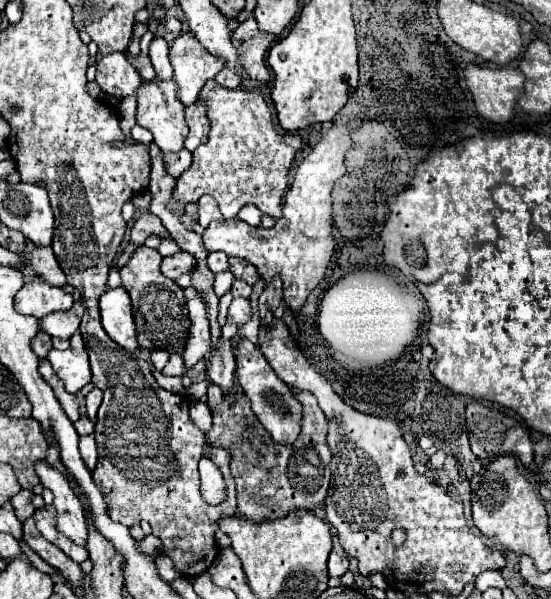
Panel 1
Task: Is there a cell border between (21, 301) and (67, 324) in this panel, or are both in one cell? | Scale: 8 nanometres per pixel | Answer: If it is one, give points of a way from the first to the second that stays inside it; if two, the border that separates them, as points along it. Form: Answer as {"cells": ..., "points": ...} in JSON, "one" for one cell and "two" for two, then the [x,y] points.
{"cells":"two","points":[[39,320],[42,320],[43,318],[45,318],[46,315],[49,315],[50,313],[69,311],[73,307],[73,304],[75,302]]}

